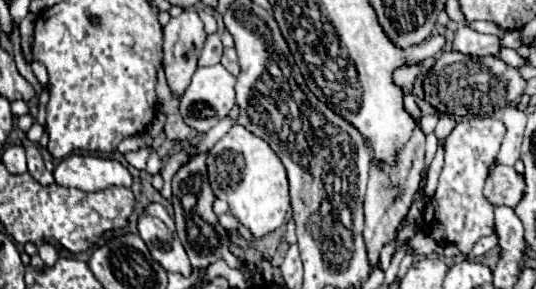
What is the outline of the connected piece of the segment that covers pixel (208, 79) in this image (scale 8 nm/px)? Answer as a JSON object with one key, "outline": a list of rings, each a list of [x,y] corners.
{"outline":[[[221,64],[199,66],[189,88],[181,96],[179,114],[183,116],[187,126],[195,128],[197,132],[207,132],[221,118],[225,118],[233,106],[235,106],[235,76],[231,72],[227,72]]]}

